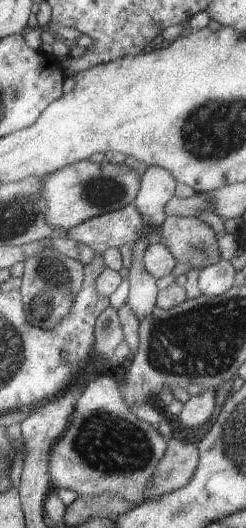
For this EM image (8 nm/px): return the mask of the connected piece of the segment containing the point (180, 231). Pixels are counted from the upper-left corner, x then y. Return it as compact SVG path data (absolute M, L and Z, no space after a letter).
M168 217L161 226L161 240L172 251L177 262L188 262L191 269L201 271L222 260L217 235L200 217Z

